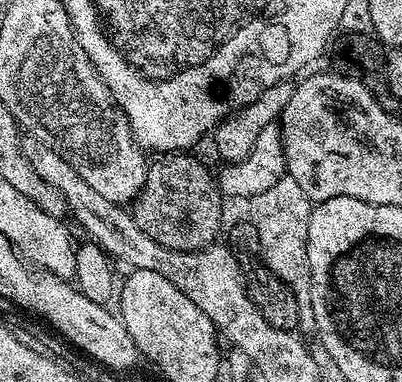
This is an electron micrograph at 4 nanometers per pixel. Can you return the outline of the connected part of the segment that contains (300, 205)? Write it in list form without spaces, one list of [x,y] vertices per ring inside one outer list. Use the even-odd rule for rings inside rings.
[[[289,176],[277,180],[273,188],[261,192],[256,198],[250,199],[251,214],[249,221],[253,228],[257,228],[257,240],[259,241],[258,257],[261,256],[262,265],[273,272],[297,296],[297,308],[299,309],[300,331],[315,330],[315,317],[313,316],[313,300],[311,299],[311,273],[309,272],[309,220],[313,203],[305,191]]]

